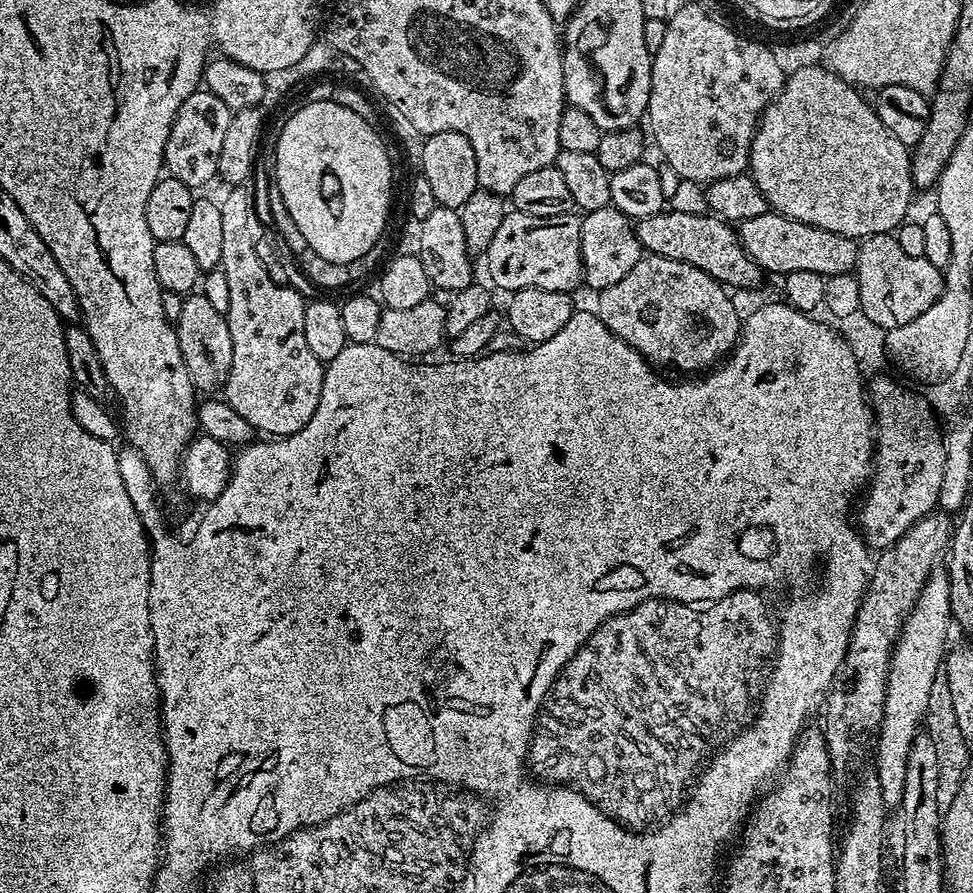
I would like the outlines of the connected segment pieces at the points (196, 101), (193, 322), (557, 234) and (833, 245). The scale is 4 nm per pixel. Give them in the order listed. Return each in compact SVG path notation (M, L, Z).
M198 90L182 102L178 114L174 118L174 126L170 130L170 138L166 138L164 151L164 167L167 175L182 182L186 187L199 190L218 176L218 158L222 154L222 141L226 139L226 130L232 121L233 109L218 98L218 94L207 90Z
M188 294L182 302L182 314L174 323L192 385L201 393L206 392L204 394L219 393L228 380L230 362L234 358L234 342L230 342L227 315L214 310L214 305L203 294Z
M515 210L509 211L502 218L502 226L498 226L498 231L495 232L486 253L489 276L487 279L493 285L496 283L496 288L500 290L503 290L508 284L521 284L524 288L575 293L575 288L581 287L584 279L582 242L580 241L581 217L576 215L575 211L553 216L535 216L534 214L522 214Z
M769 211L758 214L758 218L739 221L738 235L746 254L765 272L793 272L794 270L814 270L826 278L834 274L852 272L856 266L858 244L851 236L834 234L818 226L789 220L779 212Z

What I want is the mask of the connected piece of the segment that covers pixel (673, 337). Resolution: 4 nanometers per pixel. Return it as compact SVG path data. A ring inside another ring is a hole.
M645 255L614 287L599 293L596 313L600 321L616 336L638 349L649 364L657 369L673 368L676 374L703 374L736 347L742 331L742 316L732 305L729 289L710 274L694 265L661 256Z

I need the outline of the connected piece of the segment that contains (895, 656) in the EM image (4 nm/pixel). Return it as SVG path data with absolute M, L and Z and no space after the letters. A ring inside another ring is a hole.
M933 570L929 574L929 578L925 583L923 590L921 591L920 597L918 597L915 608L912 609L910 615L904 621L903 627L900 629L898 639L895 641L892 649L891 660L889 662L888 672L888 685L885 686L885 702L884 702L884 713L882 714L881 724L878 729L878 735L875 737L876 740L876 769L874 769L874 775L878 780L879 786L881 786L881 794L884 799L885 806L888 810L899 809L900 803L902 802L902 794L906 790L906 758L910 758L910 746L916 741L918 733L921 731L920 723L924 720L924 715L928 712L928 703L932 700L932 687L936 684L936 676L941 675L942 665L946 659L946 647L944 643L948 640L948 627L953 627L954 621L952 618L952 611L950 610L950 582L948 581L948 573L944 570Z

